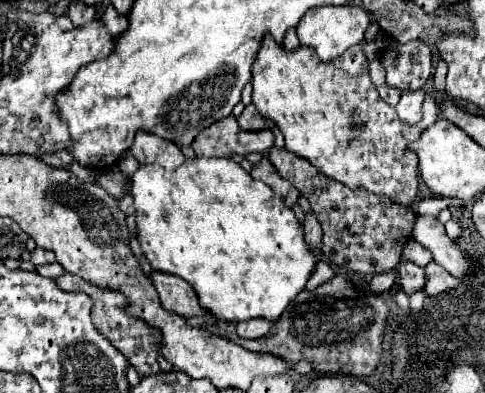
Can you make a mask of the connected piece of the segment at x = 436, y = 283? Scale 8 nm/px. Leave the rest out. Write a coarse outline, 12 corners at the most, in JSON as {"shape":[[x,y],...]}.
{"shape":[[437,263],[425,267],[427,295],[451,291],[459,285]]}

